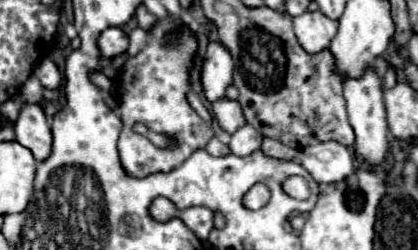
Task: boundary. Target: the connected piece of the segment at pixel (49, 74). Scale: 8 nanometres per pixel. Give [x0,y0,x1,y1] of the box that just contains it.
[34,58,62,90]

